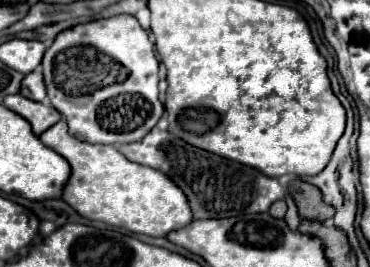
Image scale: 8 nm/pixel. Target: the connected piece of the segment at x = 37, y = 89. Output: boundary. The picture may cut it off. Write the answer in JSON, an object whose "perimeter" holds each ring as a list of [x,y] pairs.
{"perimeter":[[[32,71],[24,77],[22,95],[32,99],[32,101],[44,101],[46,99],[46,85],[44,85],[44,77],[40,71]]]}

